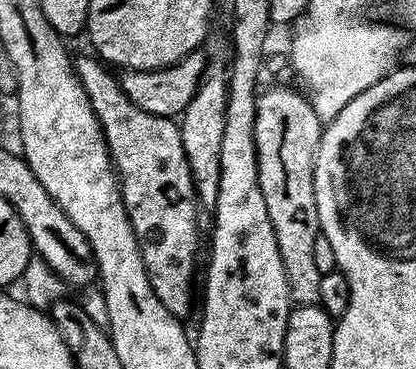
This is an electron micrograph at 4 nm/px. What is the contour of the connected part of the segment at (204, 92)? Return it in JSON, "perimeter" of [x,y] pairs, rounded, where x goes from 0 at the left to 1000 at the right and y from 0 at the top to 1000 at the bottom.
{"perimeter":[[[514,173],[498,176],[481,228],[471,238],[471,260],[447,285],[433,312],[433,350],[442,423],[452,423],[452,455],[466,480],[466,523],[476,556],[488,572],[512,572],[519,553],[519,520],[529,520],[529,388],[538,371],[538,325],[543,322],[543,274],[553,228],[548,201]]]}

